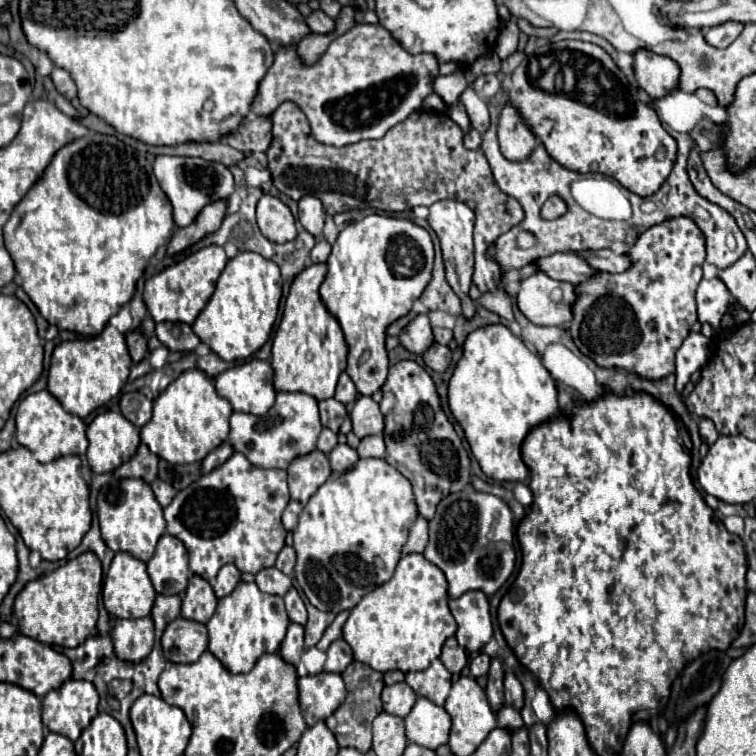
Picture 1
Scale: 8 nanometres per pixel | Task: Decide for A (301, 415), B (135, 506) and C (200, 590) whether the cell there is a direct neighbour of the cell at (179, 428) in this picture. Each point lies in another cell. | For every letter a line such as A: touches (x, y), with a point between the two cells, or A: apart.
A: touches (229, 425)
B: apart
C: apart

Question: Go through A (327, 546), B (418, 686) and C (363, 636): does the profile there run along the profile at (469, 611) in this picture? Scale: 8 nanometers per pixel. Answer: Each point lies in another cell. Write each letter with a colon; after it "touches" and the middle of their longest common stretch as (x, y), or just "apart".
A: apart
B: apart
C: touches (453, 617)

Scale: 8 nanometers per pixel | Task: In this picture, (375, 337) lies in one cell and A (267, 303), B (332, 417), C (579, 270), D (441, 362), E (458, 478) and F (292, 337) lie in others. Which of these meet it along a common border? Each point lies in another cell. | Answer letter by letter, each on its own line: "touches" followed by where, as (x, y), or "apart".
A: apart
B: apart
C: apart
D: apart
E: touches (385, 378)
F: touches (334, 316)

